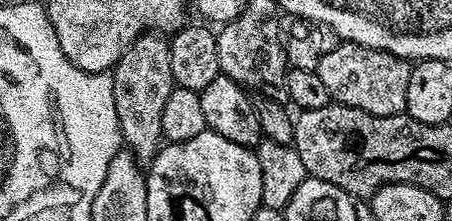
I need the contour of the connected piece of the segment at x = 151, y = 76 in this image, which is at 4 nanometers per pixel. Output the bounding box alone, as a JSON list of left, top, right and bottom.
[111,33,175,163]

